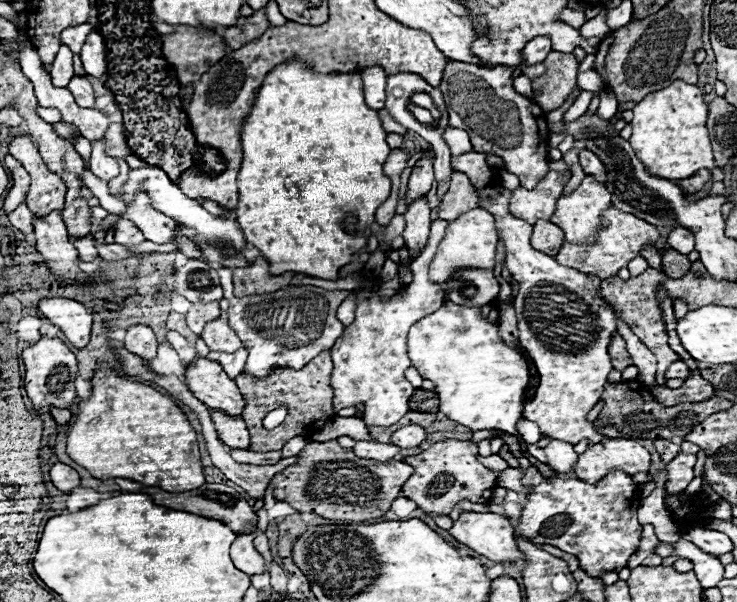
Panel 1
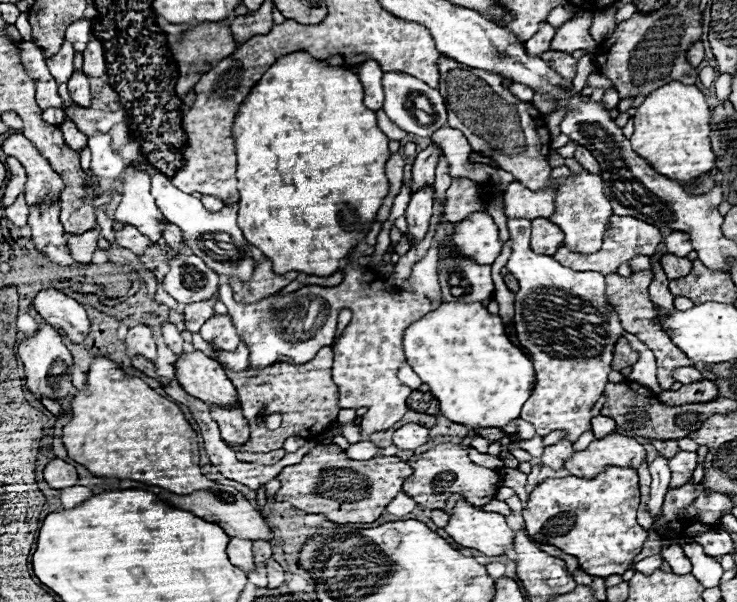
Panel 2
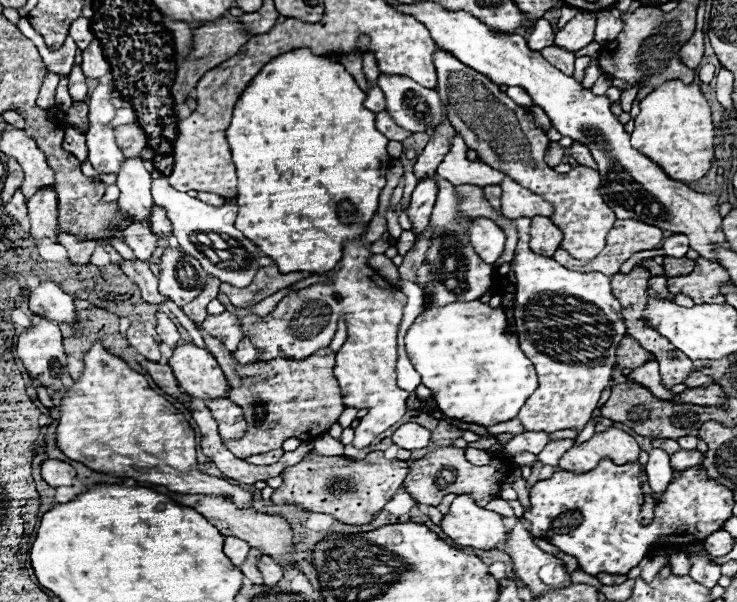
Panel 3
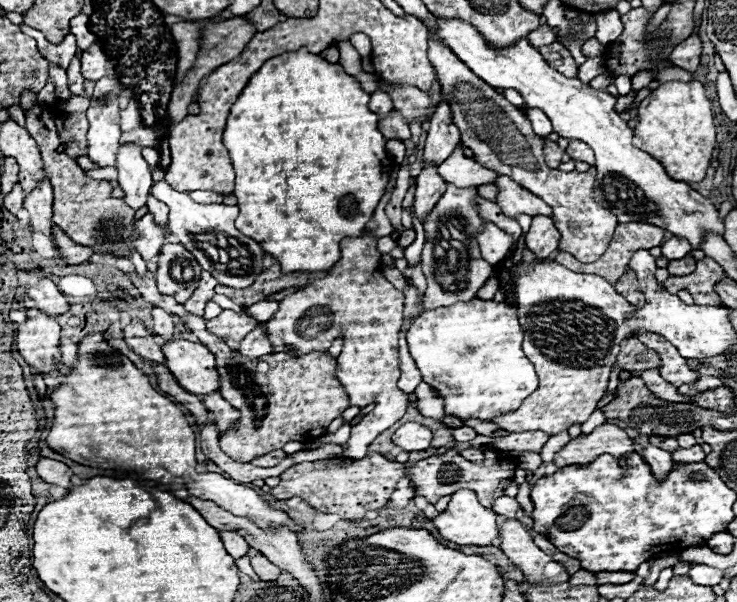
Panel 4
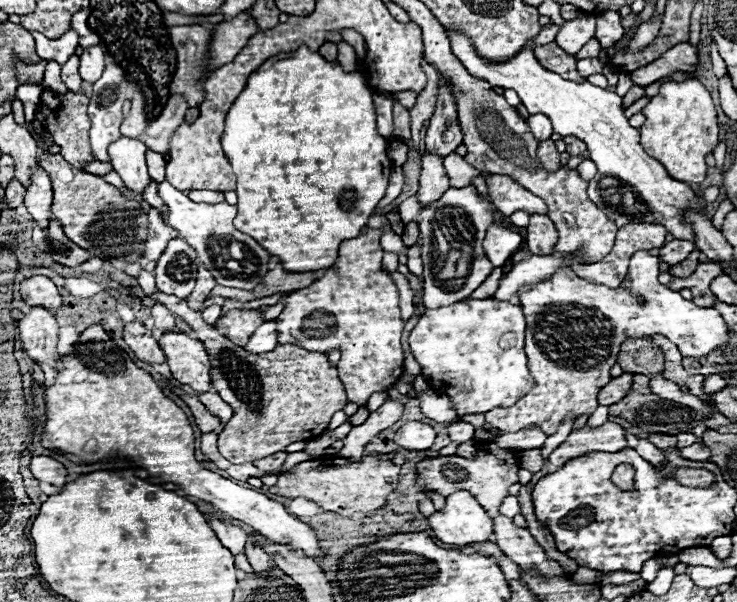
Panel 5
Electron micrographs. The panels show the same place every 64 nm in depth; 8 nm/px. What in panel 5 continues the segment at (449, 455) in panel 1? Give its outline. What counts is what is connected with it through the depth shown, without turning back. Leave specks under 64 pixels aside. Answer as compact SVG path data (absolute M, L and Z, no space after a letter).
M482 442L478 456L474 460L466 460L460 456L438 456L426 458L416 464L416 474L424 482L424 492L436 492L448 496L456 490L468 490L474 494L478 504L496 516L500 502L508 496L508 488L518 482L518 452L516 450L502 450L494 442Z

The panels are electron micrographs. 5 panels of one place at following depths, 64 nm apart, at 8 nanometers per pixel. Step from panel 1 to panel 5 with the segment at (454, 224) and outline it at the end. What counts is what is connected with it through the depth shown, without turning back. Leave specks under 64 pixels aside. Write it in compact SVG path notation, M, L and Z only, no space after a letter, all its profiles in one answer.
M492 224L486 230L482 248L486 252L486 258L494 266L502 266L514 252L520 250L520 244L522 244L522 236L518 232L512 232L512 230L506 230L504 226Z

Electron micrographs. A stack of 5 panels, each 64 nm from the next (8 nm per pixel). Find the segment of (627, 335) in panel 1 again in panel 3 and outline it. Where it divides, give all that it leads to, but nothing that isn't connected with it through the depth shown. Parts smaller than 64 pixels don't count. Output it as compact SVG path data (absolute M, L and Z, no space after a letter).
M654 358L646 360L646 364L634 368L628 374L628 380L638 380L638 384L646 384L646 388L650 388L650 392L654 392L654 396L662 398L662 400L670 400L670 396L674 396L668 388L664 388L664 384L660 382L660 374L658 374L658 362Z

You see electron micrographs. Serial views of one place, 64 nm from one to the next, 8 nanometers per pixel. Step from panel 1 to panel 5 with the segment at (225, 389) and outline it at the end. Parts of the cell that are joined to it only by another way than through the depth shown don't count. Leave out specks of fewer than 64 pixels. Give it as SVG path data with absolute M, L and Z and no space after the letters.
M166 332L160 338L160 348L166 354L172 376L180 384L188 384L196 394L210 390L210 360L202 342L182 332Z

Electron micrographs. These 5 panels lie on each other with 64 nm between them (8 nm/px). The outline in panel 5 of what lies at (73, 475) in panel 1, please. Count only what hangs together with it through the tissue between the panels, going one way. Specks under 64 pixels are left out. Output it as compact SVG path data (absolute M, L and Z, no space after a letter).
M34 456L30 462L30 470L32 474L40 480L40 482L48 482L54 486L66 486L66 468L62 462L48 458L48 456Z

